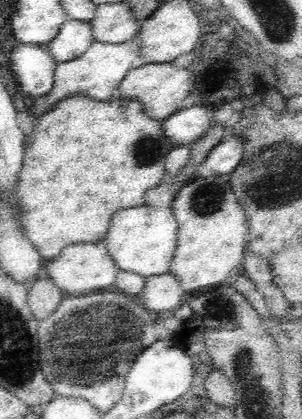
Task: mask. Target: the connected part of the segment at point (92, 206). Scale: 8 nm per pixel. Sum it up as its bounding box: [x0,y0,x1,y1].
[16,95,174,261]

